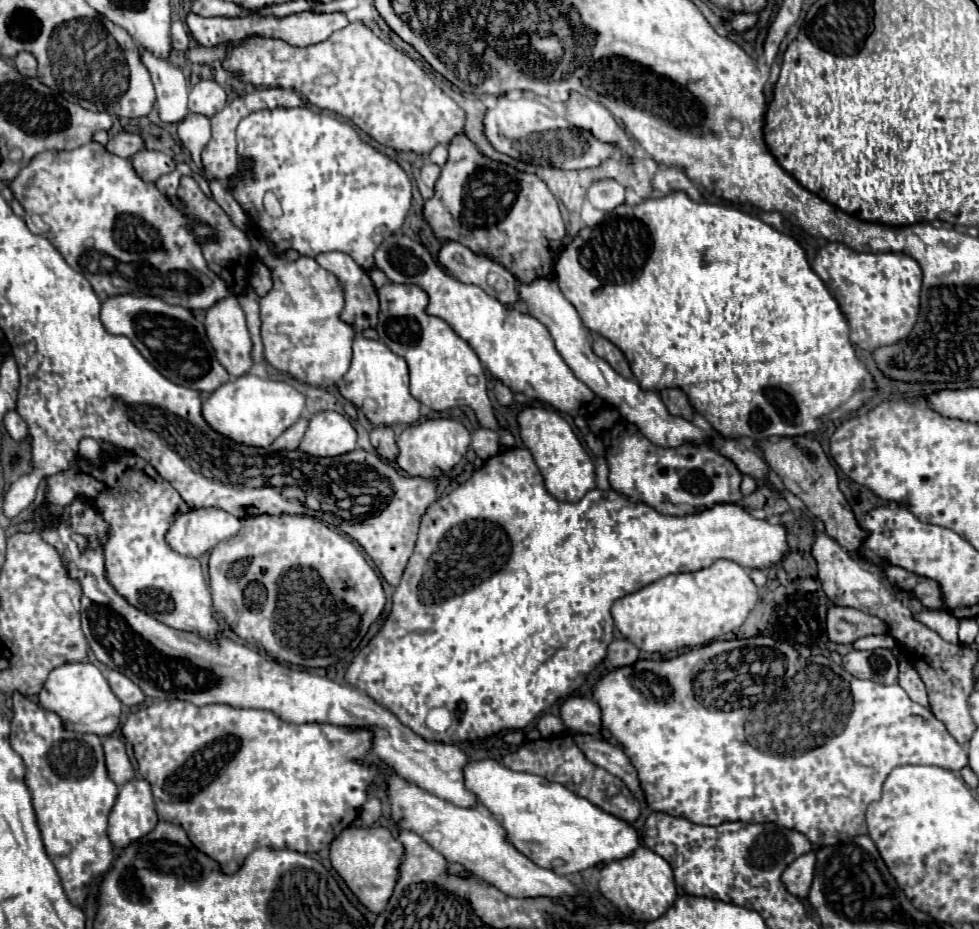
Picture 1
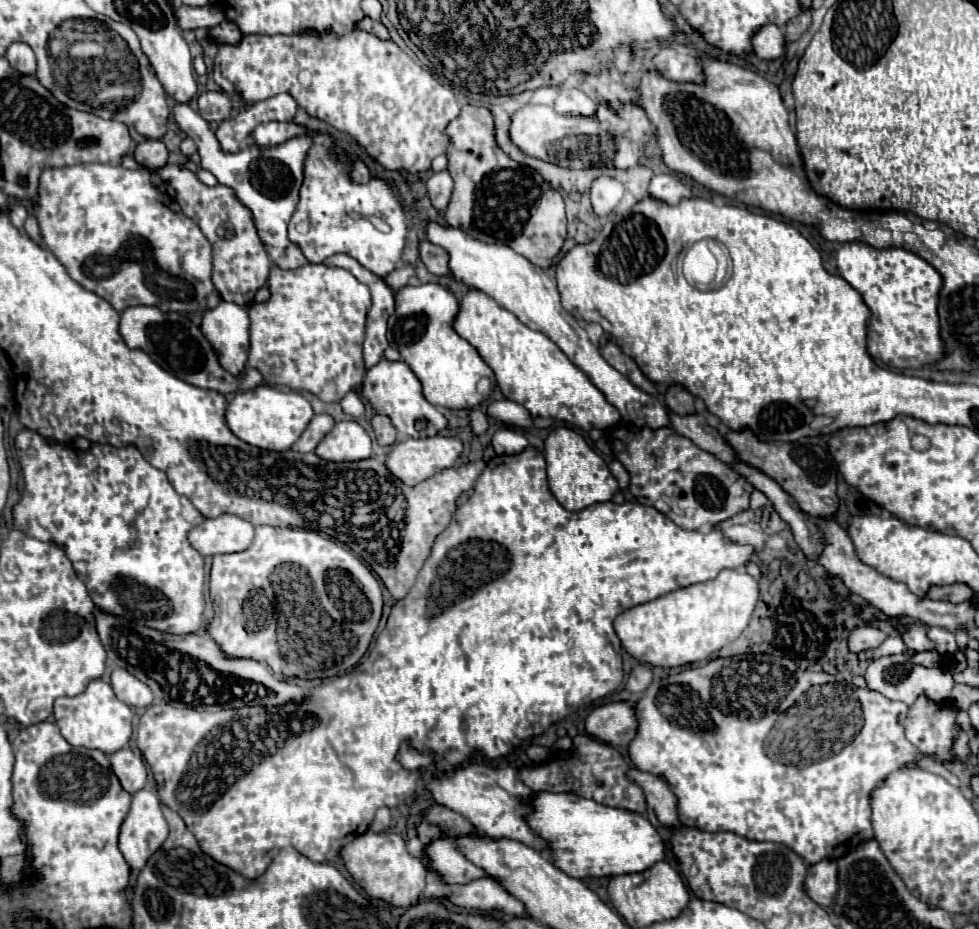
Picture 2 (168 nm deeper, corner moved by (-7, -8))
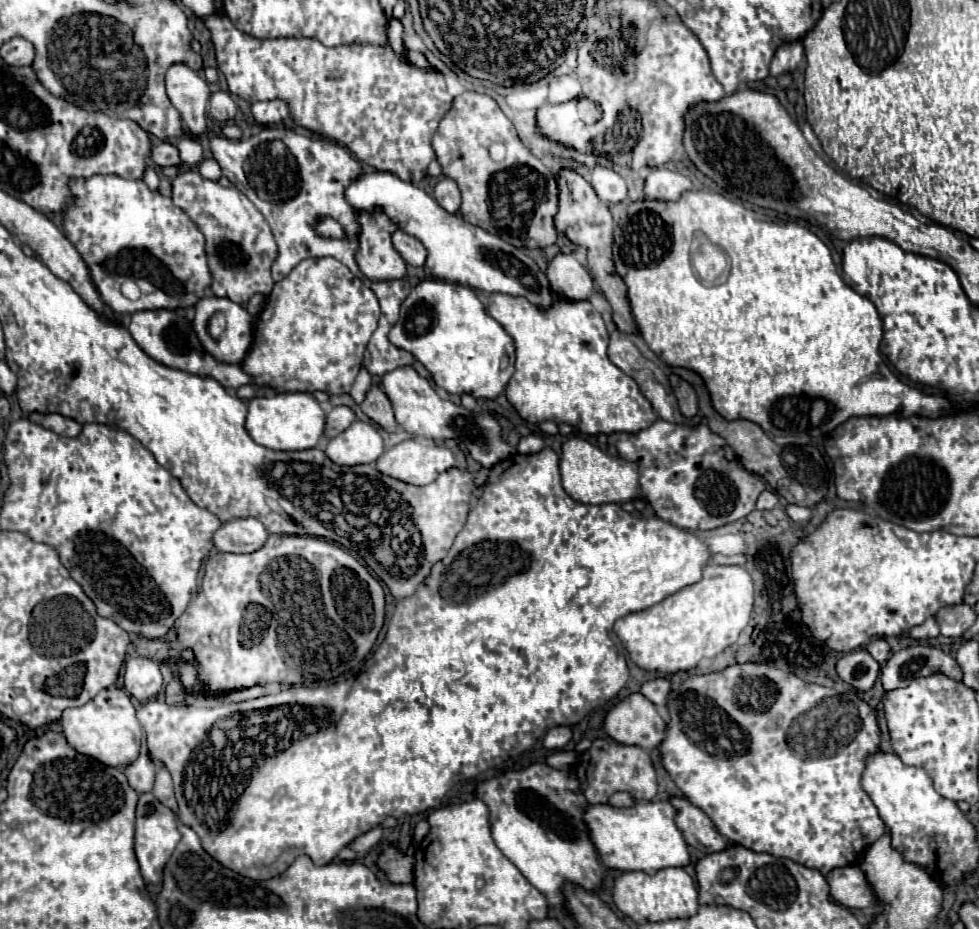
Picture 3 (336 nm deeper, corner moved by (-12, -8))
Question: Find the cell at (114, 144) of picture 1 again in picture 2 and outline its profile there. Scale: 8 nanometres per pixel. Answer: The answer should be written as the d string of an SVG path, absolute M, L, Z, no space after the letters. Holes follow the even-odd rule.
M145 139L135 149L135 159L141 165L147 165L149 171L157 171L157 169L165 167L167 165L167 157L169 157L169 151L167 151L167 147L165 147L163 141Z

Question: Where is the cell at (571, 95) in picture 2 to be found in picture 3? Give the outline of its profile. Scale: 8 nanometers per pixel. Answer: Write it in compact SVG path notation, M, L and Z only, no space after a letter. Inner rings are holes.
M562 75L562 77L554 77L550 81L548 101L550 103L566 103L566 101L580 97L580 93L582 93L582 87L580 87L576 75Z

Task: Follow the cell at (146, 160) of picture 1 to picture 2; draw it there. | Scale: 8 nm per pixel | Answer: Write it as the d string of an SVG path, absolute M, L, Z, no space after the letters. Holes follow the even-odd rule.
M165 165L157 173L167 185L175 189L177 203L183 213L187 213L187 217L191 217L199 225L203 235L213 245L213 285L219 297L223 301L231 301L245 307L253 299L255 291L267 285L271 271L271 261L263 241L257 235L251 209L247 209L237 199L233 189L225 185L207 187L197 179L193 171L183 165Z

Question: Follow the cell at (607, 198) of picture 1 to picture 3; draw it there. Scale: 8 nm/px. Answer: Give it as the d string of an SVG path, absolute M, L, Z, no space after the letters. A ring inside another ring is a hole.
M594 167L590 175L590 185L604 203L620 203L626 199L626 181L612 169Z

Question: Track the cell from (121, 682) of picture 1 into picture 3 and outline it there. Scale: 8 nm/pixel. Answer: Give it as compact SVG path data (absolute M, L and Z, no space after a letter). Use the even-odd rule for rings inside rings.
M144 657L128 659L124 667L124 689L140 703L156 697L162 689L160 665Z

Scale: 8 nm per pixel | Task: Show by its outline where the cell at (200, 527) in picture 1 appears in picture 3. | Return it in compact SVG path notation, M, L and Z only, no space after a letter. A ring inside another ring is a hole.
M240 517L224 523L212 537L218 551L228 553L252 553L260 549L268 539L268 531L254 517Z

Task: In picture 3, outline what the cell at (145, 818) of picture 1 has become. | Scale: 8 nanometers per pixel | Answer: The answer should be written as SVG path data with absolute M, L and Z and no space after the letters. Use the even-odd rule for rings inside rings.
M142 793L138 799L136 807L136 835L134 835L134 851L136 851L136 861L140 865L142 877L148 883L160 885L162 883L162 869L172 855L176 843L180 841L180 833L176 829L176 819L174 813L164 807L152 793Z

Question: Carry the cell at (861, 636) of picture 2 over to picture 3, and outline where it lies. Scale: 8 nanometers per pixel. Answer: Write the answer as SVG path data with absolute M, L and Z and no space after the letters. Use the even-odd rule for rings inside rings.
M874 639L874 641L870 641L870 643L866 645L866 649L868 649L868 653L872 653L872 657L874 657L880 665L884 665L884 661L886 661L888 655L890 655L890 645L888 645L884 639Z

